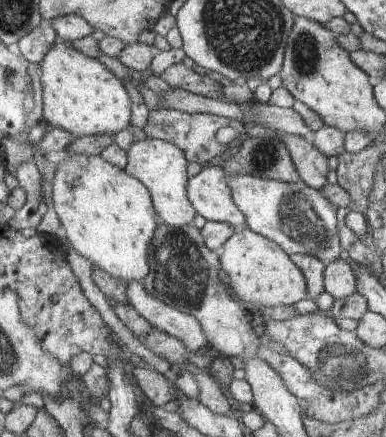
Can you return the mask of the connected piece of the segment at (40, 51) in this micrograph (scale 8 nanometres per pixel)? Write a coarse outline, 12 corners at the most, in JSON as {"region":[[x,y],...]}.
{"region":[[51,23],[20,39],[28,62],[40,66],[57,41]]}

